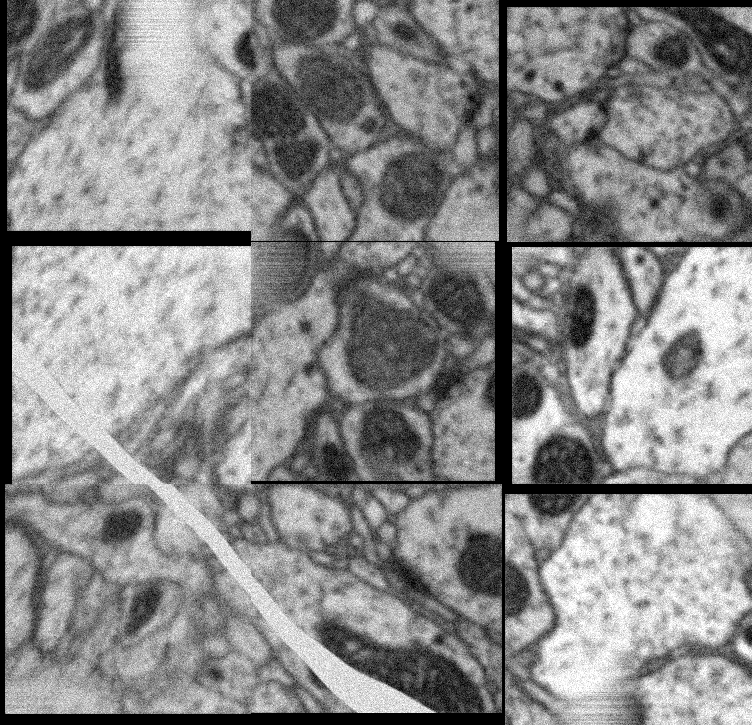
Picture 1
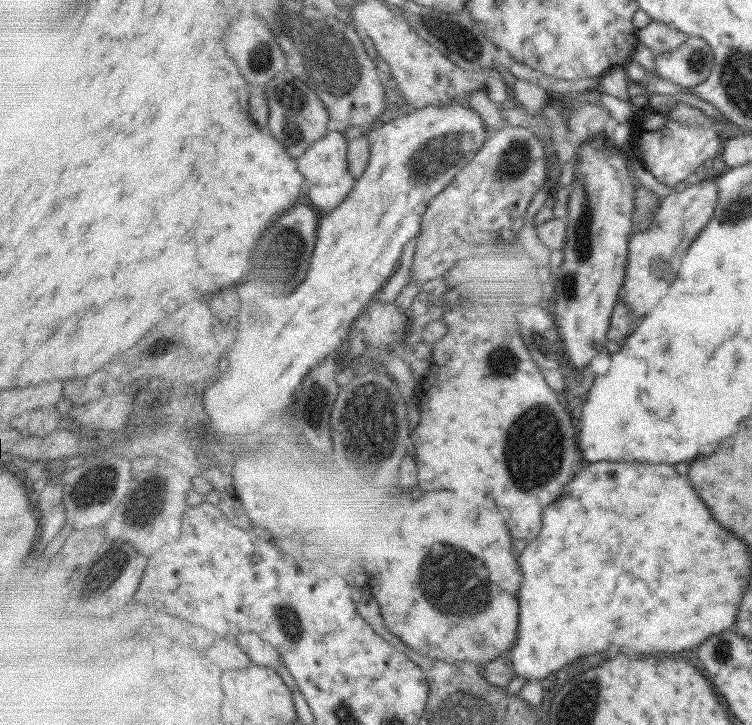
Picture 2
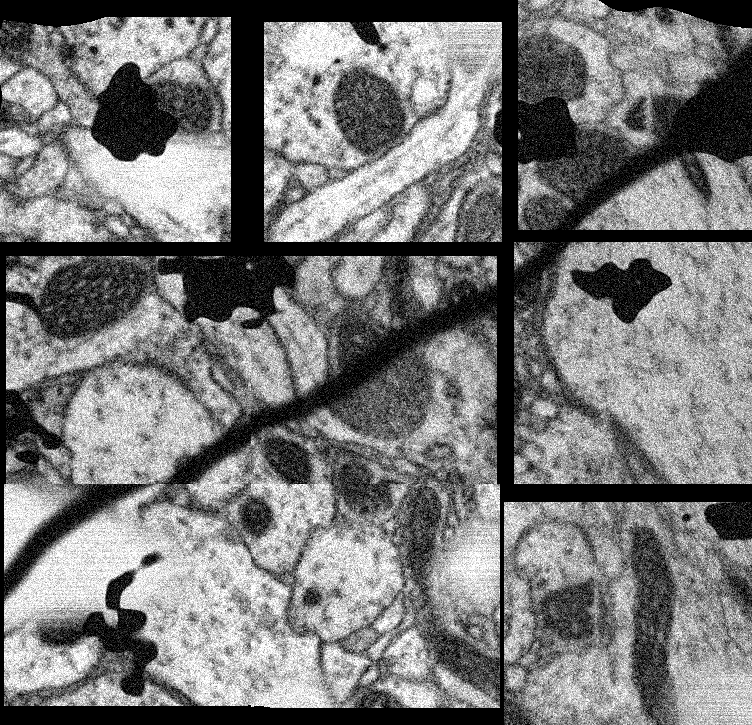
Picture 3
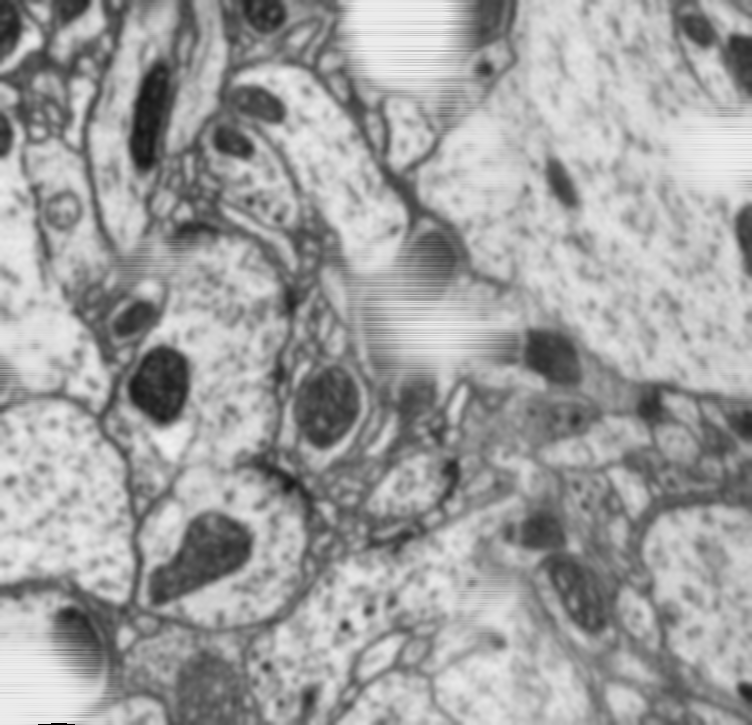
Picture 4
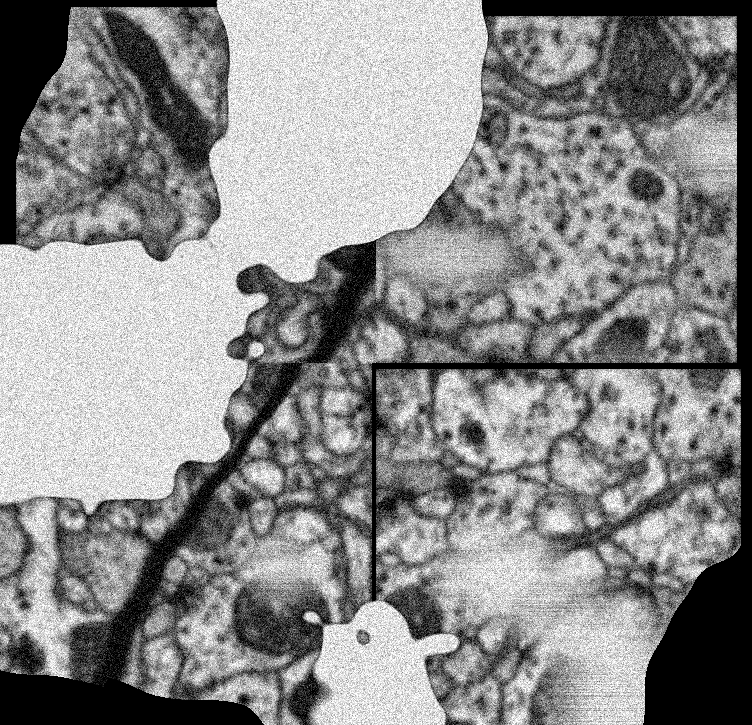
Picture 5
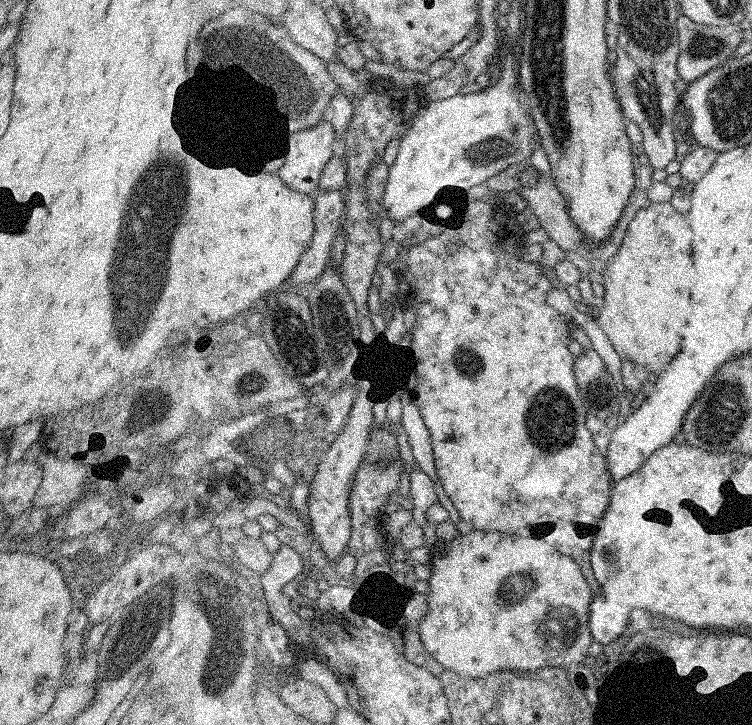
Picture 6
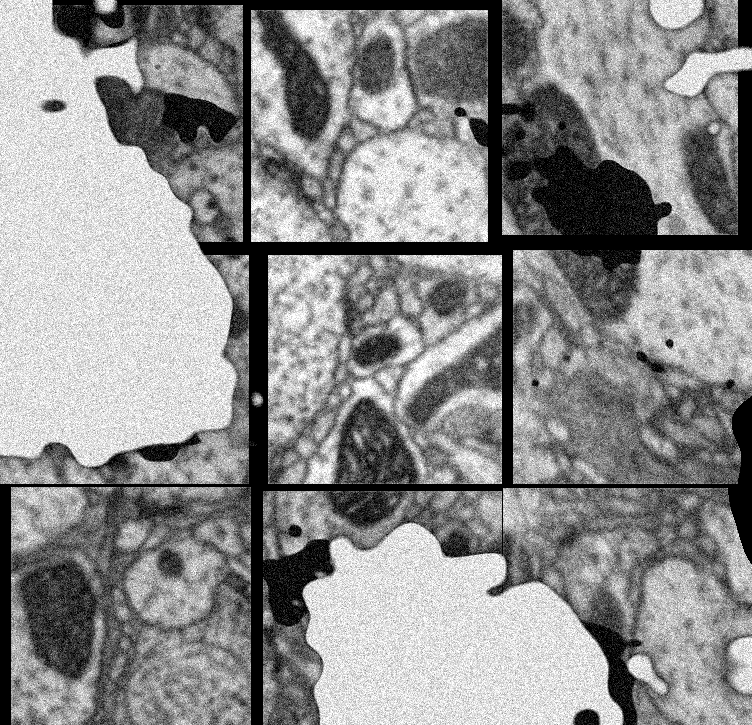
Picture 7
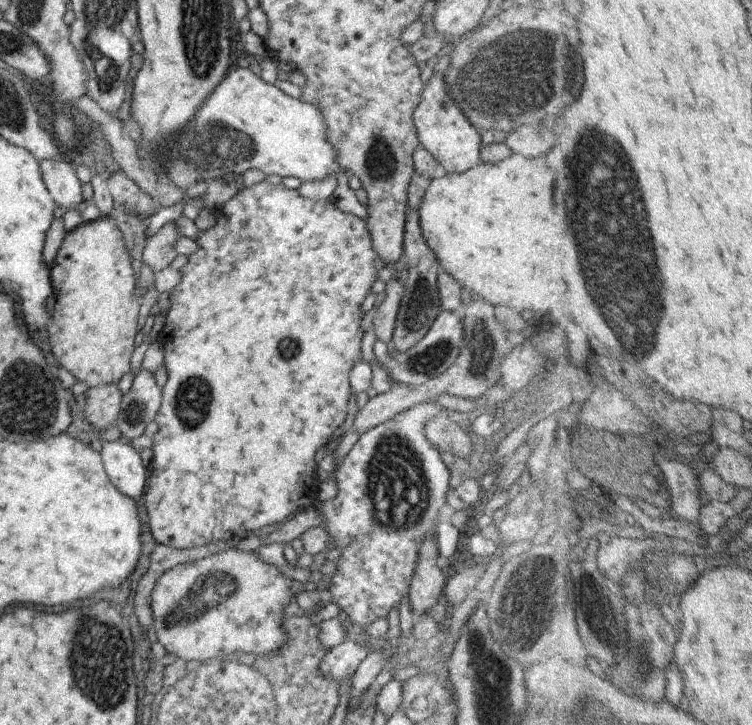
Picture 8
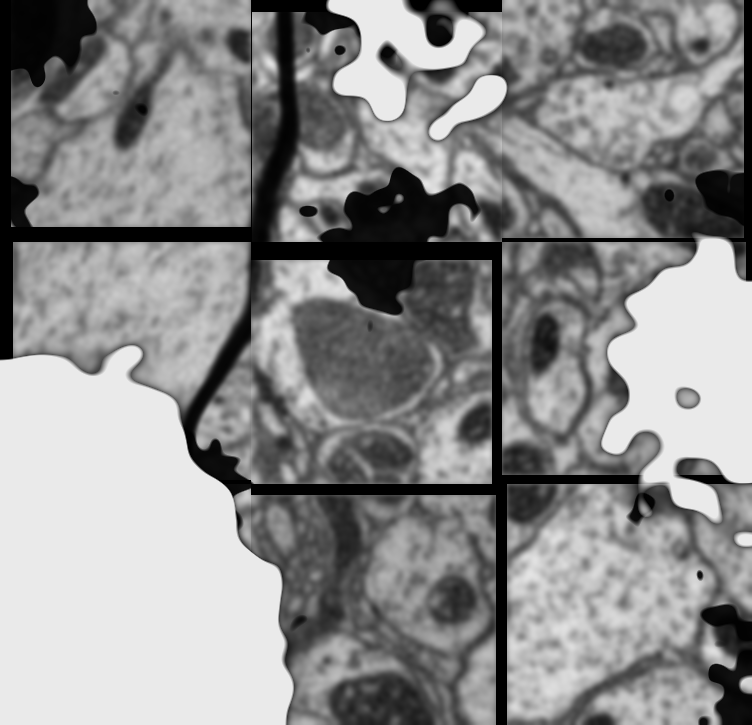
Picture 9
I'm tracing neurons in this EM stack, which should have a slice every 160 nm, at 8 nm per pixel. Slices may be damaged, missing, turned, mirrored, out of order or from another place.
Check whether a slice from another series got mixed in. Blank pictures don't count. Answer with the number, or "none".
5

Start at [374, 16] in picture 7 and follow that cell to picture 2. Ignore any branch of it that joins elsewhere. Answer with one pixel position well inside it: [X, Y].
[325, 167]

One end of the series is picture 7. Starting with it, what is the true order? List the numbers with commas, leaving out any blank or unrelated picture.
7, 8, 6, 4, 2, 1, 9, 3

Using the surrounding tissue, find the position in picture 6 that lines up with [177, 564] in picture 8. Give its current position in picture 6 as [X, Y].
[574, 564]

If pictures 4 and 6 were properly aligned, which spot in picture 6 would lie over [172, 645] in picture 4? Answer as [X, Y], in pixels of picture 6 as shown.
[534, 699]

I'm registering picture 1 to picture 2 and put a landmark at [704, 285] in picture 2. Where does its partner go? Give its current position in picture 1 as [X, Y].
[728, 264]

